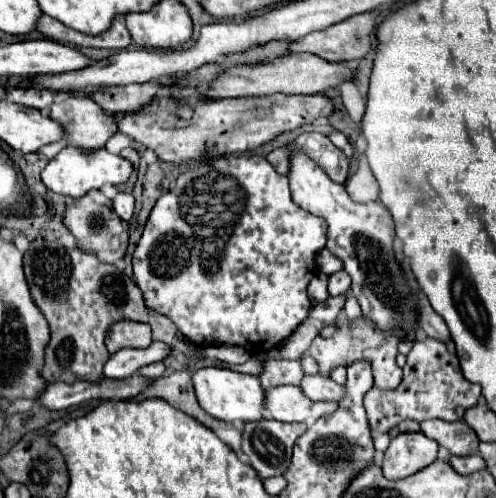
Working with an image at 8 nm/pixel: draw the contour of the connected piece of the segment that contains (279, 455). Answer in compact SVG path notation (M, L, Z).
M252 421L242 427L242 451L262 479L282 475L290 465L292 447L304 431L304 423Z

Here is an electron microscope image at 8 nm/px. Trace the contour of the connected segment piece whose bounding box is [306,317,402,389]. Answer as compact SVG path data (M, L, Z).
M338 317L336 321L338 331L334 333L334 337L324 339L324 337L316 337L310 345L310 349L306 353L310 353L318 365L320 365L320 373L330 373L334 367L338 365L350 365L358 359L368 359L372 361L372 369L374 369L374 383L382 389L394 389L398 387L400 379L402 379L402 369L396 365L396 355L398 355L398 337L392 335L384 335L378 329L372 329L372 325L368 321L364 321L362 317L356 321L356 325L352 327L348 323L346 317Z

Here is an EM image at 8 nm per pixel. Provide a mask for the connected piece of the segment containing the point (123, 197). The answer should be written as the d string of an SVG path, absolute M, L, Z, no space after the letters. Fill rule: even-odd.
M118 193L114 197L114 211L122 221L130 221L134 213L134 197L130 193Z

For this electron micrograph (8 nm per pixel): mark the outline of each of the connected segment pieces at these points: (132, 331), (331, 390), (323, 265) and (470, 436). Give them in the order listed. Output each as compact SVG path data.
M118 321L110 327L106 337L106 349L112 353L120 349L146 349L152 343L150 325L134 323L134 321Z
M306 375L300 387L314 401L340 401L346 395L346 385L338 385L326 375Z
M322 249L316 253L316 265L326 275L334 275L334 273L342 271L342 261L338 257L334 257L328 249Z
M430 419L430 421L422 421L420 427L426 437L438 441L438 445L446 447L452 455L478 453L480 441L478 441L476 433L464 421L448 423L442 419Z

